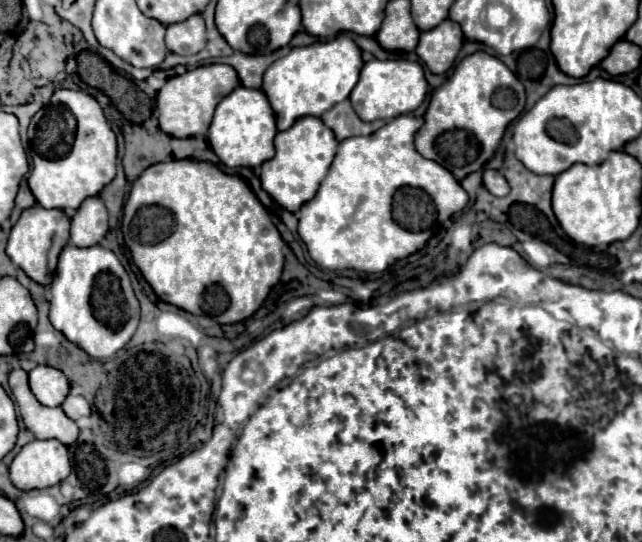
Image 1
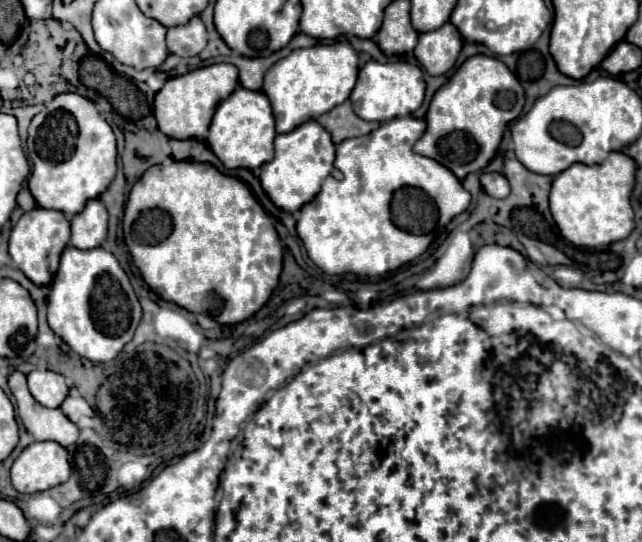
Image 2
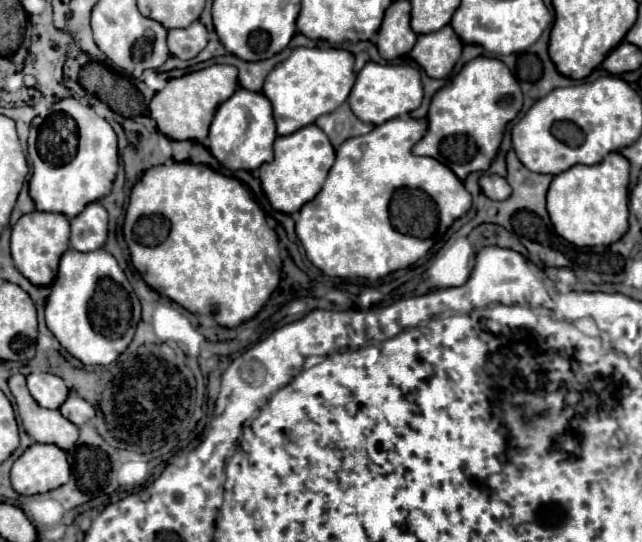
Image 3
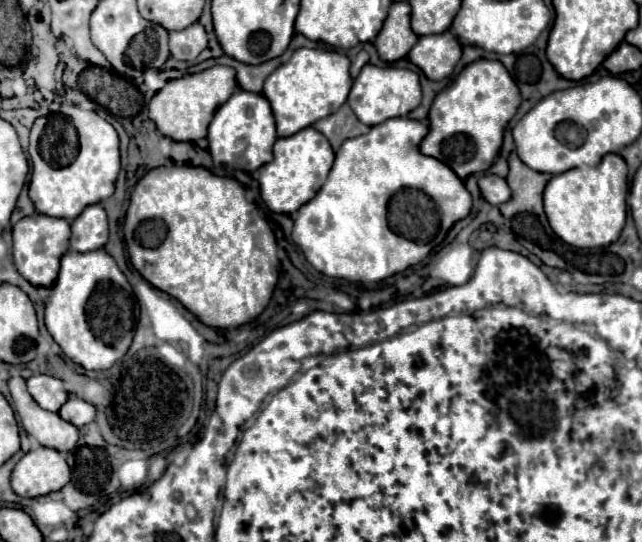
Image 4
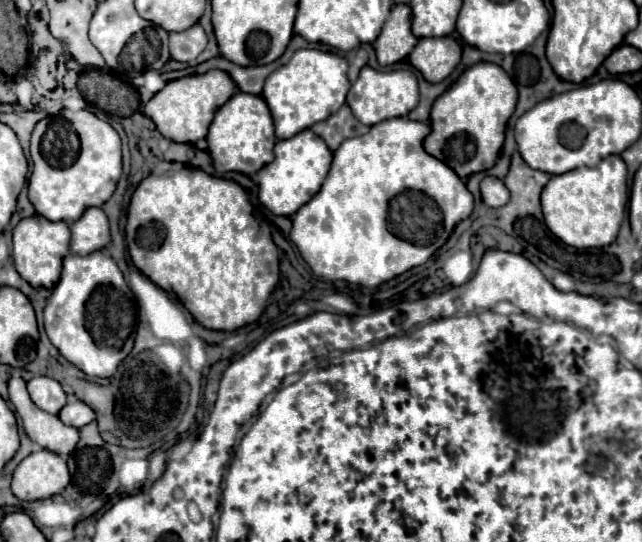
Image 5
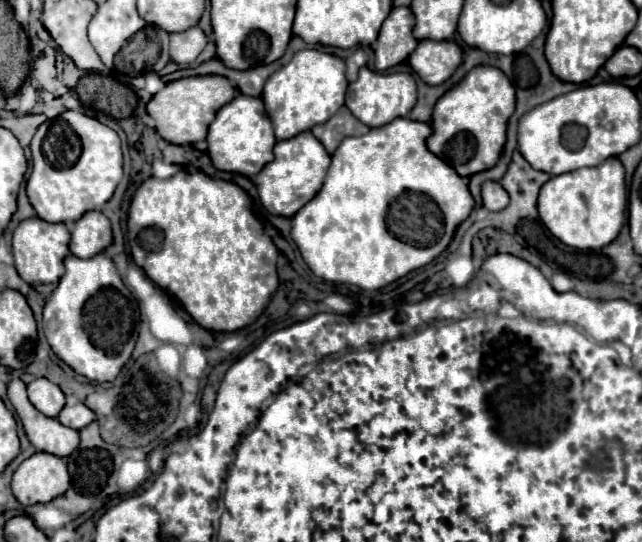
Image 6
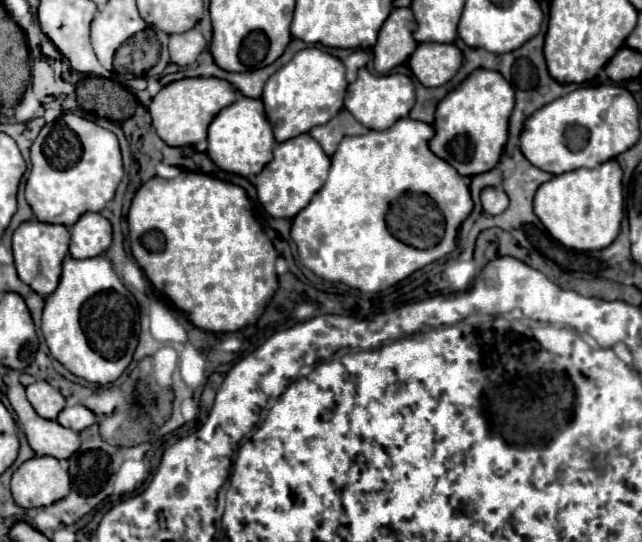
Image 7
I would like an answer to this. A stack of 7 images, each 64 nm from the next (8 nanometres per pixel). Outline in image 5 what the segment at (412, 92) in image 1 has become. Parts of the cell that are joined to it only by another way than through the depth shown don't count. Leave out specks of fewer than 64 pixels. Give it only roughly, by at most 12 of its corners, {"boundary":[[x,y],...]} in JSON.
{"boundary":[[364,66],[346,96],[366,126],[408,116],[420,100],[410,70]]}

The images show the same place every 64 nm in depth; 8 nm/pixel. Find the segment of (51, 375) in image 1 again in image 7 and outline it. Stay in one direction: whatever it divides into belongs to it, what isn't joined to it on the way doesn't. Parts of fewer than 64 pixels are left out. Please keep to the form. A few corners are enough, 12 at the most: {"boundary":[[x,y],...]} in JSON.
{"boundary":[[44,380],[26,388],[42,418],[56,420],[64,408],[60,390]]}

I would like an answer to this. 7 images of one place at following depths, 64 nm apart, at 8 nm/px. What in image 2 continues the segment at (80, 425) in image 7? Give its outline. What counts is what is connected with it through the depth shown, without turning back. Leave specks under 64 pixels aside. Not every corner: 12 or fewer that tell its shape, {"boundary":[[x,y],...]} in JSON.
{"boundary":[[68,396],[60,408],[72,422],[94,416],[82,396]]}

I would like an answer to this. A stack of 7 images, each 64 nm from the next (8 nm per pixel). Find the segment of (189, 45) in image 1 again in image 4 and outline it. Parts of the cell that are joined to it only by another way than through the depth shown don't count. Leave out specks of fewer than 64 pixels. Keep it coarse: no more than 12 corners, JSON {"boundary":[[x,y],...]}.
{"boundary":[[200,22],[170,32],[170,54],[194,60],[206,48]]}

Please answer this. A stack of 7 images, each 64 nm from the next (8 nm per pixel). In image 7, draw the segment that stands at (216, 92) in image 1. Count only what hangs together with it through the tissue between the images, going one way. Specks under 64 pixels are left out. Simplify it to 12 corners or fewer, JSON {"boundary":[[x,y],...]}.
{"boundary":[[220,78],[164,86],[148,112],[168,146],[206,140],[208,124],[236,100]]}

